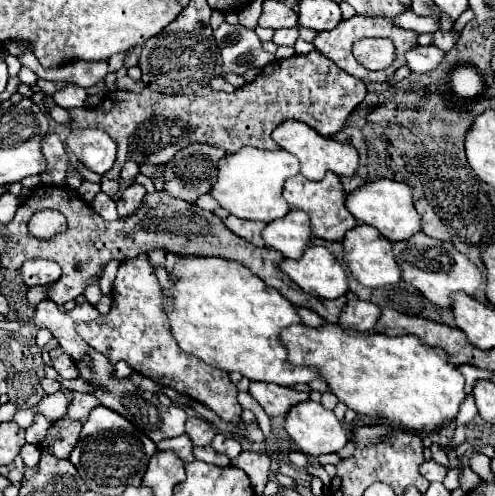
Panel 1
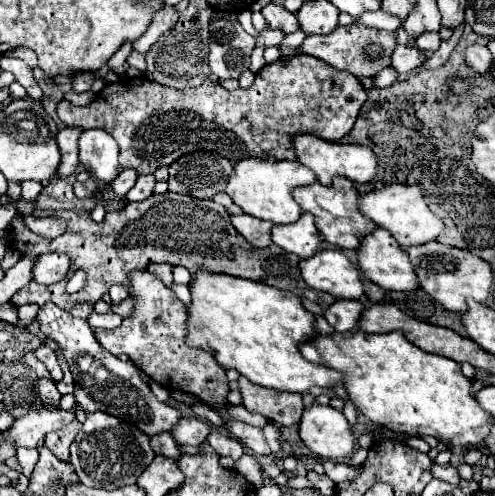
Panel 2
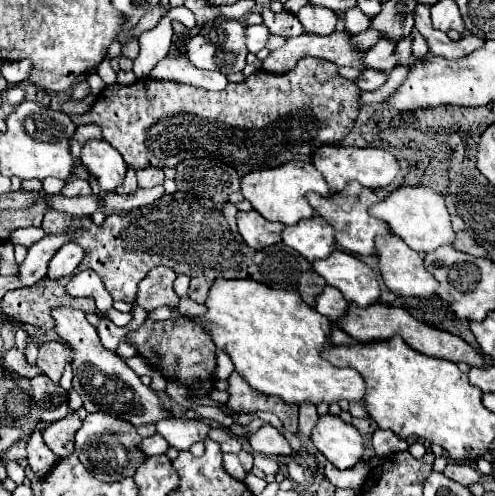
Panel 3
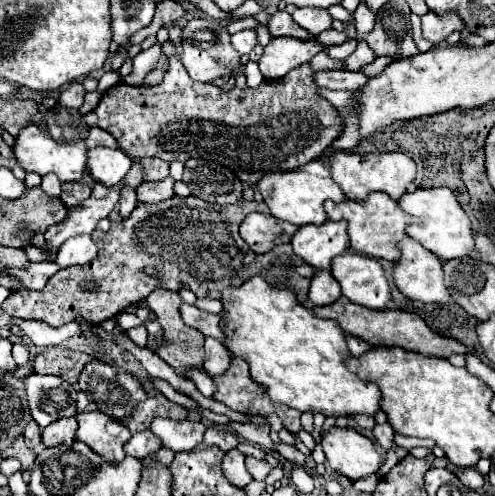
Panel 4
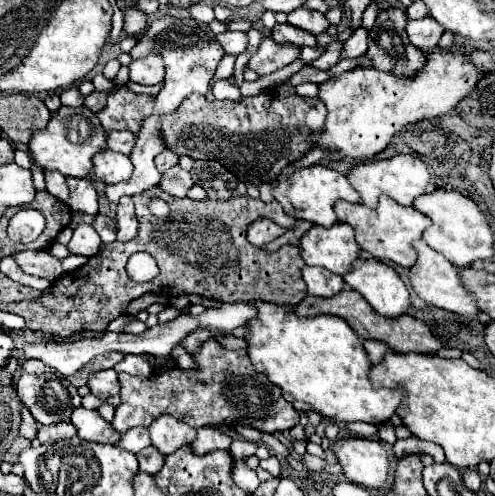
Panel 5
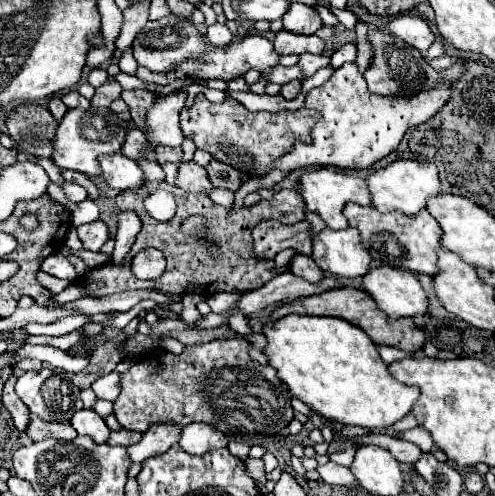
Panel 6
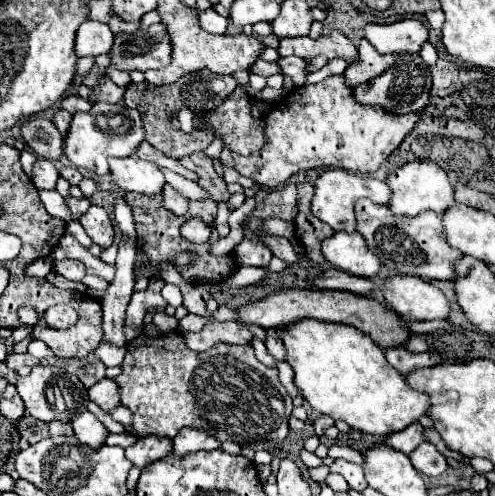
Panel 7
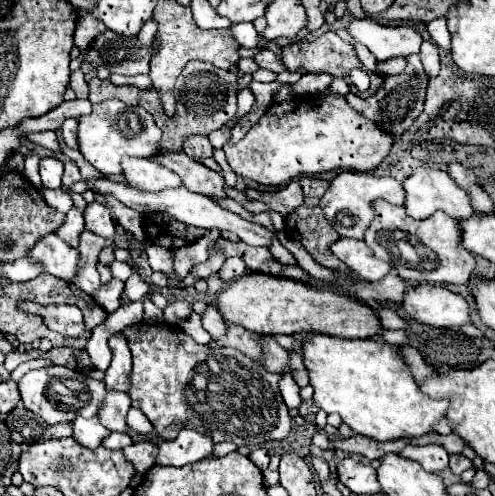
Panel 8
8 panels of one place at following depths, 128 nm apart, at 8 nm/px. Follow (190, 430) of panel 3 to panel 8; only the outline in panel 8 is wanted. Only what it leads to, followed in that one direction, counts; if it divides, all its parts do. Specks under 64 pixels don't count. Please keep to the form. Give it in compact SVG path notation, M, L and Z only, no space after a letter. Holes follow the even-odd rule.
M140 442L124 448L124 456L134 464L134 470L138 474L144 474L156 464L158 456L158 446L154 442Z

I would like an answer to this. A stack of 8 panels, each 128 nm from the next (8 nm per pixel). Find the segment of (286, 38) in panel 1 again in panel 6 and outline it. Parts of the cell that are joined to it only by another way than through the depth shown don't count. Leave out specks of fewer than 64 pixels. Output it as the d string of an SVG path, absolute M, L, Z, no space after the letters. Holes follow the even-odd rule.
M212 24L208 30L206 30L206 38L208 38L208 42L212 44L212 46L220 46L220 48L224 48L224 46L230 46L232 44L232 32L228 30L228 26L224 26L224 24Z

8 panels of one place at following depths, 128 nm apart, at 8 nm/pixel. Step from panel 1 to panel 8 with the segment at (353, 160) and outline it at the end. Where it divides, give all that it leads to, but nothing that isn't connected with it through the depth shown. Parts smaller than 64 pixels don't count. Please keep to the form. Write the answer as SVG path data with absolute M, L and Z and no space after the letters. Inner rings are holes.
M424 166L424 168L416 168L404 182L402 182L402 188L404 188L404 210L408 216L416 218L416 220L424 220L426 216L432 216L432 212L436 210L442 210L446 212L448 216L460 220L460 218L468 218L474 214L472 206L470 206L470 200L466 196L466 192L462 188L456 186L456 182L450 178L448 172L440 170L440 168L432 168L432 166Z

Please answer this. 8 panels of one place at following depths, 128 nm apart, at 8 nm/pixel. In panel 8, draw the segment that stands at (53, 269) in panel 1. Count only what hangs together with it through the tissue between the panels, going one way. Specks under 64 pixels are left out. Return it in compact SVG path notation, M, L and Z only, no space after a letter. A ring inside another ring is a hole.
M92 202L86 206L84 222L86 222L86 230L108 240L114 238L114 220L110 216L108 206L104 206L102 202Z

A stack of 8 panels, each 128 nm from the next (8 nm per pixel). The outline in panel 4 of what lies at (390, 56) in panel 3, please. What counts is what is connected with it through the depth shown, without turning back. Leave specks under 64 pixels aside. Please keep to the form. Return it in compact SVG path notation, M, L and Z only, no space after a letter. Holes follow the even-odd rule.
M360 42L356 52L344 60L346 62L346 70L362 70L364 66L368 66L376 58L378 58L376 52L372 52L372 48L368 48L368 44Z

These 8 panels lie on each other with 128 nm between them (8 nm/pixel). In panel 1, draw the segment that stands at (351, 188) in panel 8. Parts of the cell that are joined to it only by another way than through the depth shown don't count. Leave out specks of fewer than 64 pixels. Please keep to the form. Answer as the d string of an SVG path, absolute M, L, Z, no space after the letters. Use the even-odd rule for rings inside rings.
M242 148L240 152L228 154L218 162L216 184L212 186L210 194L232 216L268 224L288 212L288 202L282 198L282 188L284 182L296 174L300 174L300 166L296 156L292 156L290 152Z

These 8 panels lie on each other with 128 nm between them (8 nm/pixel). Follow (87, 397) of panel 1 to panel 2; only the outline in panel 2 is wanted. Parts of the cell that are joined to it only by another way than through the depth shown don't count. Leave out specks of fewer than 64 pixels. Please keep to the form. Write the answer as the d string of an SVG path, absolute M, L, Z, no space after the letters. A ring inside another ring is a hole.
M38 408L28 412L24 418L18 418L16 424L12 426L12 440L16 440L18 446L24 448L38 448L38 444L42 442L42 438L52 432L58 430L60 426L64 426L66 422L74 420L74 410L50 410L50 408Z

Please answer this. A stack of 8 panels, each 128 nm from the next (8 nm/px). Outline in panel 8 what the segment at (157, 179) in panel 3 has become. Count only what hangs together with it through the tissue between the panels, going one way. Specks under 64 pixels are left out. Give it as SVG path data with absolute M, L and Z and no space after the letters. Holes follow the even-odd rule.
M188 62L182 74L176 80L176 114L168 116L160 104L160 94L156 88L140 90L138 106L146 108L152 116L156 126L162 130L162 140L158 142L160 148L168 152L182 152L184 140L200 134L208 136L210 132L218 130L226 120L236 114L236 94L238 94L238 76L236 70L220 70L208 62Z

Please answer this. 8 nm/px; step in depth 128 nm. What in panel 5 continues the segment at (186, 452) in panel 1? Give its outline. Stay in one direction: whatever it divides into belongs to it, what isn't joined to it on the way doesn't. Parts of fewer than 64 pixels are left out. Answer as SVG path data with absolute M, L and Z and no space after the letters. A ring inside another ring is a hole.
M132 428L132 430L128 430L128 434L122 434L122 438L118 442L120 448L124 448L132 454L138 454L142 448L146 448L150 444L152 442L150 442L150 434L146 428Z

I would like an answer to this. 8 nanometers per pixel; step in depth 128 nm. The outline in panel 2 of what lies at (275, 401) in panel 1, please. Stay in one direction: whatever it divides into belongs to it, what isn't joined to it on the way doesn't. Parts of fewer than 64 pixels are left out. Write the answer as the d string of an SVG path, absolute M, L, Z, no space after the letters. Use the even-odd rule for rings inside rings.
M240 378L240 394L250 412L258 412L280 426L294 426L300 422L304 410L302 394L256 386L244 378Z

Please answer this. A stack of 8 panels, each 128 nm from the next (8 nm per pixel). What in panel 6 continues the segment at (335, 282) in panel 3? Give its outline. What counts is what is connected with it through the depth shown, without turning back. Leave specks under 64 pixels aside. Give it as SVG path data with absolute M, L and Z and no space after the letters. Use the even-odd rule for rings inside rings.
M392 266L370 268L362 278L362 286L392 320L428 312L428 298L416 276L408 270Z

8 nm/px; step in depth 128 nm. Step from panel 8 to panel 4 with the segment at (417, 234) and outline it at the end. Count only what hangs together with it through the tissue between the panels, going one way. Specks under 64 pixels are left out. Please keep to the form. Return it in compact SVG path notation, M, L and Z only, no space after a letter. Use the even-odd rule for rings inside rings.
M370 192L366 200L342 200L340 204L334 204L328 200L324 204L324 210L330 220L346 220L348 222L350 246L358 254L372 256L372 258L384 258L390 262L398 260L396 244L406 236L404 228L408 224L412 224L412 216L408 216L404 210L400 210L396 200L392 200L388 194Z

